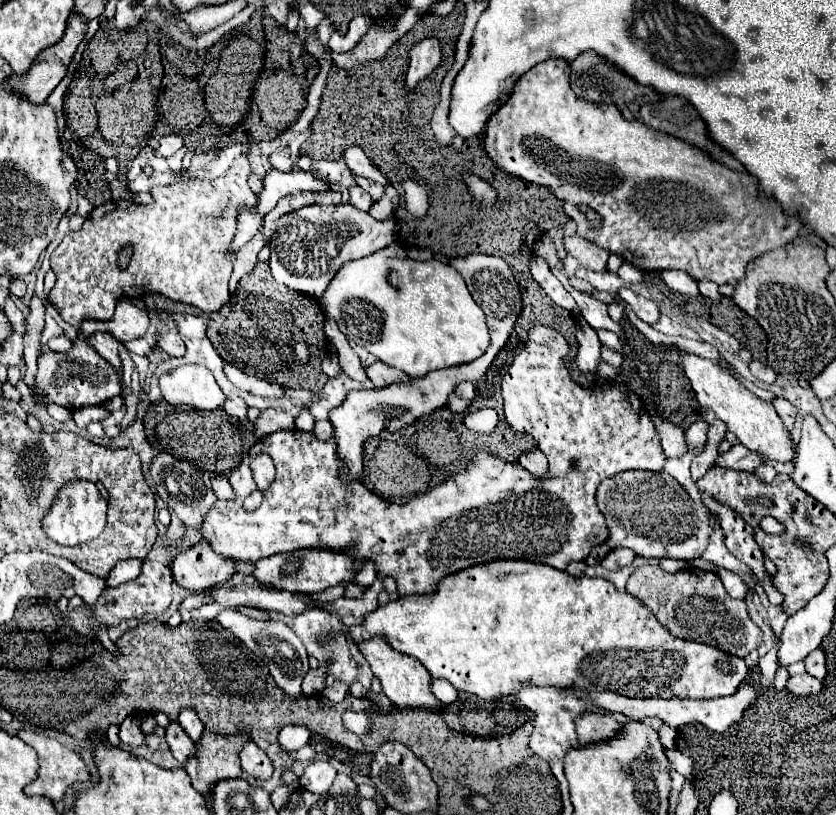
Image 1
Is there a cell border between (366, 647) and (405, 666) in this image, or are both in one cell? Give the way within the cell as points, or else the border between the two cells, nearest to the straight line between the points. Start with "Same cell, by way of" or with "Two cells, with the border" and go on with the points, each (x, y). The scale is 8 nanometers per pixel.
Same cell, by way of (384, 658)

